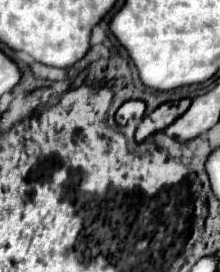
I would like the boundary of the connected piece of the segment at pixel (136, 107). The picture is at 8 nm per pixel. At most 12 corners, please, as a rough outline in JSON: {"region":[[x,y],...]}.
{"region":[[127,100],[117,110],[117,124],[143,118],[143,100]]}

